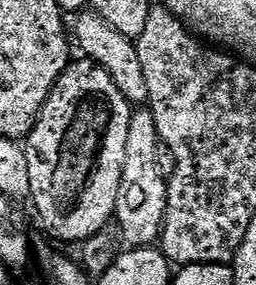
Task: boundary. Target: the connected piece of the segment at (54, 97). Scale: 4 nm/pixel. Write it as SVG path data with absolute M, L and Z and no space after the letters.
M88 58L74 59L55 82L35 126L23 147L31 173L31 204L37 207L45 228L61 240L83 242L91 234L99 234L114 219L119 198L119 182L123 178L123 162L127 158L127 130L134 109L128 98L119 94L119 86L103 65Z

